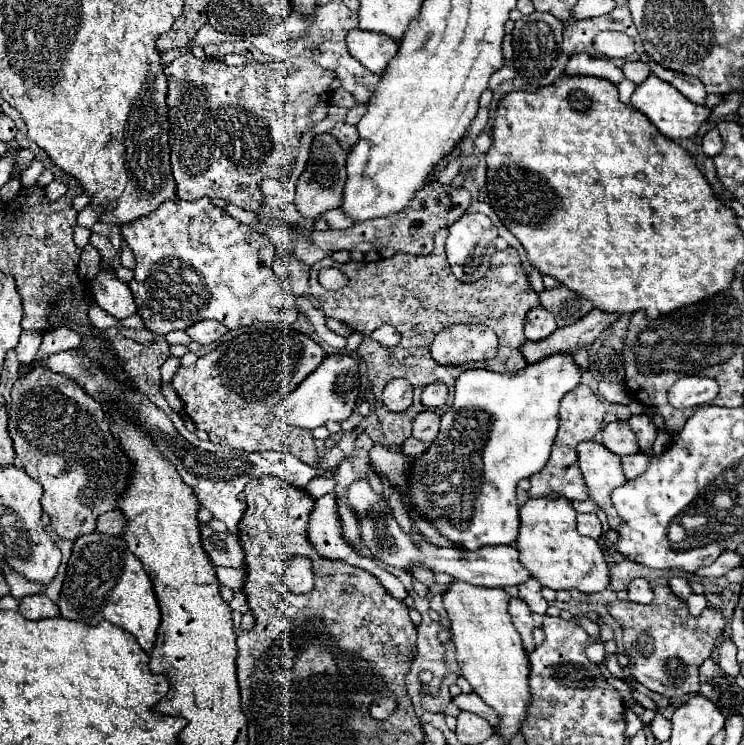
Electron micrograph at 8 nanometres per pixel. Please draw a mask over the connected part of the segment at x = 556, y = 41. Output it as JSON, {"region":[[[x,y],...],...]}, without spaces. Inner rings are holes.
{"region":[[[533,12],[515,22],[515,28],[511,32],[513,50],[515,50],[513,66],[519,74],[519,78],[523,78],[527,90],[537,90],[547,84],[553,84],[553,80],[565,72],[569,56],[561,50],[563,30],[565,30],[565,26],[561,20],[557,20],[551,14],[541,14],[541,12]]]}

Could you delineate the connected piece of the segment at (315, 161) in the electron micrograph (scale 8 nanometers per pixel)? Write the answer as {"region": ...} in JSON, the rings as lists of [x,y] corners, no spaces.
{"region":[[[321,134],[315,136],[313,146],[311,146],[311,158],[307,162],[305,172],[299,178],[297,184],[297,198],[295,198],[295,208],[309,220],[317,220],[321,214],[325,214],[327,210],[339,208],[341,206],[341,198],[343,198],[343,188],[345,188],[345,180],[347,180],[347,172],[345,172],[345,158],[347,154],[341,152],[341,146],[337,144],[337,140],[333,140],[331,134]]]}

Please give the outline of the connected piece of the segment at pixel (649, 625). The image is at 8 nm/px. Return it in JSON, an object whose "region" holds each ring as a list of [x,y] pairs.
{"region":[[[655,586],[653,594],[655,598],[651,604],[635,604],[629,600],[615,600],[607,604],[609,614],[623,628],[623,650],[629,656],[631,674],[645,688],[667,698],[683,696],[683,694],[699,694],[699,666],[703,660],[707,660],[713,654],[717,642],[723,638],[727,620],[721,610],[711,606],[707,606],[699,616],[691,616],[687,604],[681,598],[677,598],[669,586]]]}

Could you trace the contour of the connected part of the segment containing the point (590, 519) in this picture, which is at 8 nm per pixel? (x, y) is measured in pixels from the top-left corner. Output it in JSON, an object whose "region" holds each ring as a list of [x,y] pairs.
{"region":[[[579,514],[577,530],[579,530],[579,534],[595,538],[595,540],[603,534],[603,526],[601,526],[601,520],[597,518],[597,514]]]}

